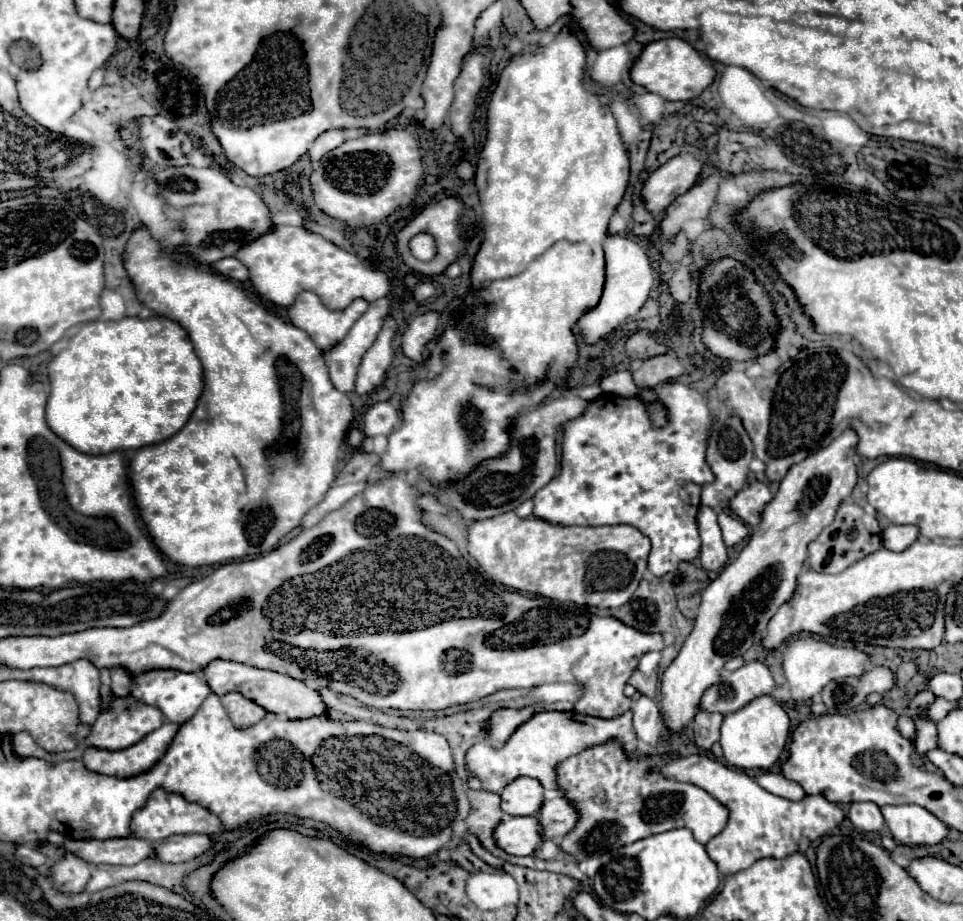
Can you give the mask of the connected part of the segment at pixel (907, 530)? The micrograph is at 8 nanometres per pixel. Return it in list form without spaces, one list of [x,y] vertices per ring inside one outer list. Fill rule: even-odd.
[[[890,524],[882,532],[882,546],[888,548],[888,550],[894,550],[894,552],[902,552],[916,538],[918,538],[918,528],[916,526],[896,526],[896,524]]]

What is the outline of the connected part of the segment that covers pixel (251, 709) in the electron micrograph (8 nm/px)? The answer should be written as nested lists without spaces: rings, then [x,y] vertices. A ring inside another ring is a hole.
[[[230,692],[220,696],[222,706],[226,708],[230,720],[238,726],[238,728],[246,728],[248,724],[256,724],[256,720],[262,720],[266,710],[260,708],[258,704],[254,704],[252,700],[244,698],[238,692]]]

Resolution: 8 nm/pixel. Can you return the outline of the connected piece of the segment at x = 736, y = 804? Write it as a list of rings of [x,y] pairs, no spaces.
[[[694,754],[694,756],[678,758],[672,764],[666,764],[662,772],[668,778],[676,778],[680,782],[690,782],[690,784],[700,786],[710,796],[714,796],[722,806],[728,808],[730,816],[728,816],[724,830],[716,834],[712,840],[708,840],[706,844],[706,852],[716,862],[718,872],[722,876],[736,874],[752,866],[760,858],[768,858],[768,856],[786,858],[796,852],[806,852],[806,848],[814,840],[828,834],[846,818],[840,806],[830,802],[822,794],[804,796],[798,802],[786,800],[758,786],[754,778],[750,778],[748,774],[738,772],[736,768],[724,766],[710,756]]]

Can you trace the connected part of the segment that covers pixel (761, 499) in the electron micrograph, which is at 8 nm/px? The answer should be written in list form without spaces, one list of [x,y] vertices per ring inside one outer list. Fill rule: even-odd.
[[[754,480],[746,488],[742,488],[734,498],[728,500],[728,508],[746,524],[756,526],[760,522],[760,512],[764,510],[764,504],[768,504],[768,500],[772,500],[768,486]]]

